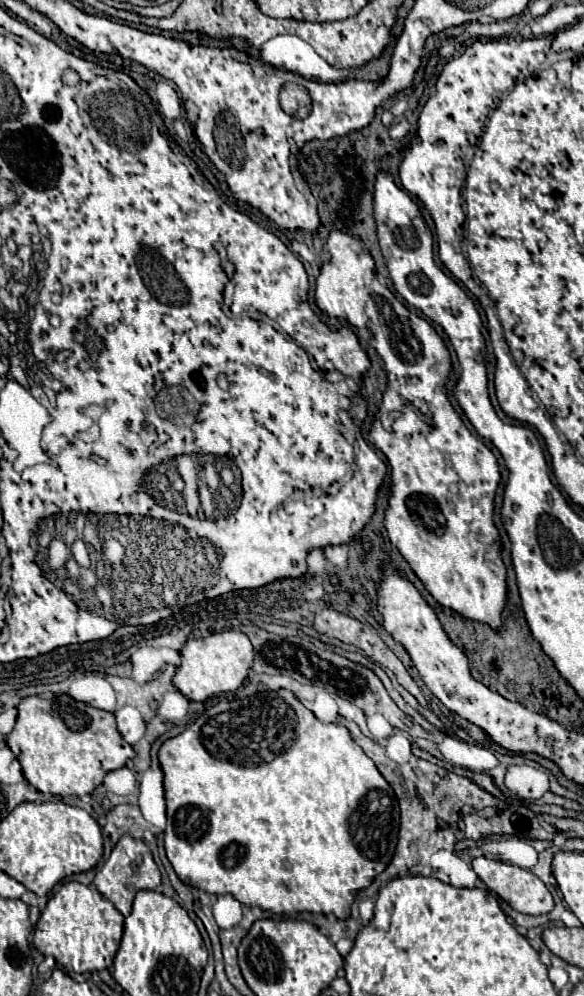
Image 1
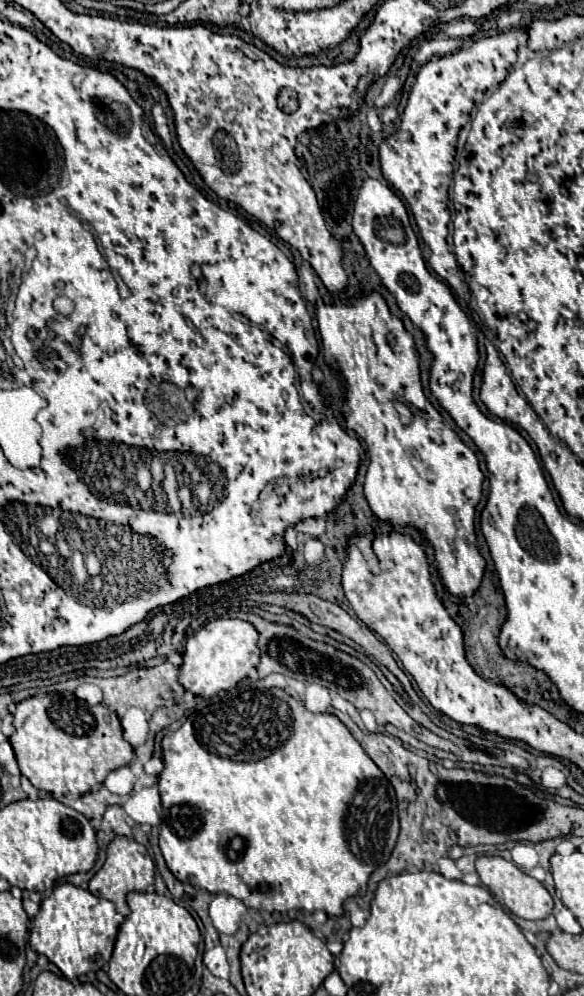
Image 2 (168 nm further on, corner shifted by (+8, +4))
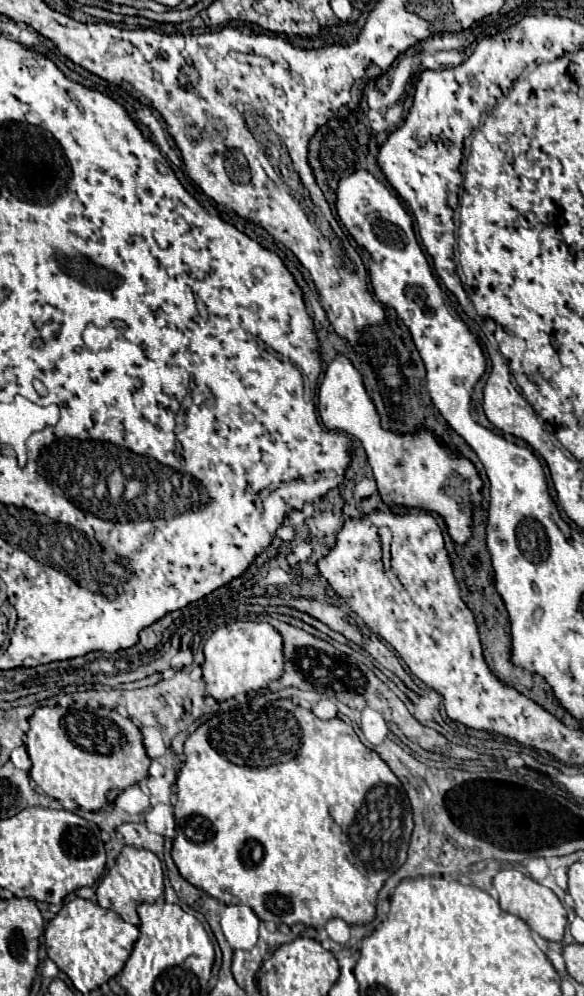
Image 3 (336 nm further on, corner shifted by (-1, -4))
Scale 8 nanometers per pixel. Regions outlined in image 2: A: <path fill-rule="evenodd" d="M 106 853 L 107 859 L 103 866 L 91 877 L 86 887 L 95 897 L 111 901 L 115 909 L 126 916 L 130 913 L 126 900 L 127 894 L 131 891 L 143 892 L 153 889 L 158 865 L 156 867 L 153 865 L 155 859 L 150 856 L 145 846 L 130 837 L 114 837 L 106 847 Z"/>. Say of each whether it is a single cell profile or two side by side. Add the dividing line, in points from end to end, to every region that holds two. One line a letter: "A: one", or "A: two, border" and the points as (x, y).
A: one

